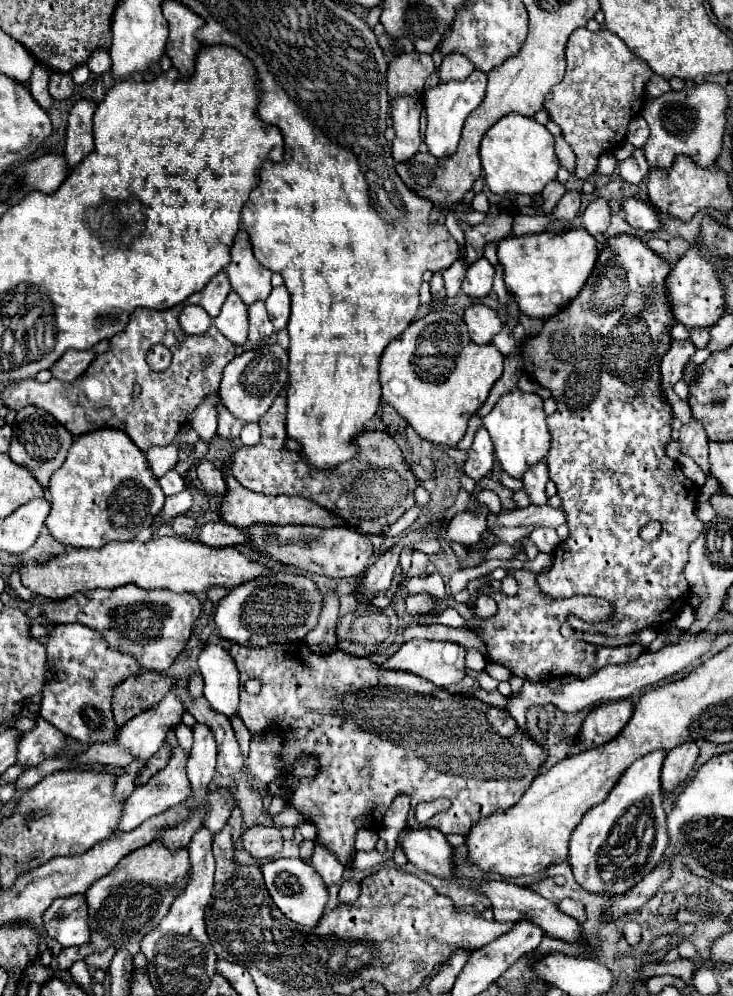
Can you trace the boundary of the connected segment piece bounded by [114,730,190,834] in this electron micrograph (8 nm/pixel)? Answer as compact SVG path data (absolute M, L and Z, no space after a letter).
M174 730L168 732L166 740L168 740L168 744L172 746L172 760L168 762L168 766L166 766L164 770L160 770L156 776L152 776L152 778L148 780L148 784L140 786L140 788L136 788L136 790L132 792L132 796L126 800L126 804L124 804L124 808L122 808L120 824L118 824L118 828L114 830L114 834L130 832L130 830L134 830L136 826L140 826L144 820L148 820L150 816L158 816L158 814L166 812L168 808L172 808L172 806L176 806L176 804L180 804L180 802L186 800L188 788L190 788L188 778L186 778L186 770L184 770L184 768L186 768L188 754L178 748L176 738L174 738Z

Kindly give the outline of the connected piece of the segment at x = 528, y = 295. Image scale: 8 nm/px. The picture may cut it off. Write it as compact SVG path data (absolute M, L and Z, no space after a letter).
M568 230L562 234L540 232L524 236L508 236L498 242L498 260L504 268L504 282L514 296L522 314L546 320L572 302L596 264L596 240L584 230Z

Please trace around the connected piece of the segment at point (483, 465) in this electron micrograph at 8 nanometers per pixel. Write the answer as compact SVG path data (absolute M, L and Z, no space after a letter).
M480 428L474 436L474 442L468 450L468 458L466 458L466 466L464 466L464 474L472 480L480 480L484 476L490 474L494 464L494 446L492 440L488 436L488 432L484 428Z

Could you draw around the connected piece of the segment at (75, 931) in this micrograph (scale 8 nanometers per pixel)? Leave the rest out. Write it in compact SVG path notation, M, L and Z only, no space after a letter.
M82 894L56 898L44 912L44 928L48 936L62 946L78 946L88 942L86 900Z

